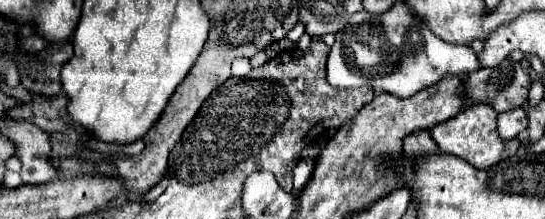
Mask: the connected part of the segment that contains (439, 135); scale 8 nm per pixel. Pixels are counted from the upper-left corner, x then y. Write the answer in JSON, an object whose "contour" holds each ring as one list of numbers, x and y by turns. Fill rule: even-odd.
{"contour":[[485,103,471,105,465,111,461,111,457,117,435,125,431,129,431,137,439,145,441,153,449,153,449,155,461,157,461,159,465,159,467,163,471,163,477,169,487,169,491,165,501,163,503,159,515,155,519,145,521,145,519,139,505,141,505,139,499,137,497,129,495,129,495,109,491,105,485,105]]}

